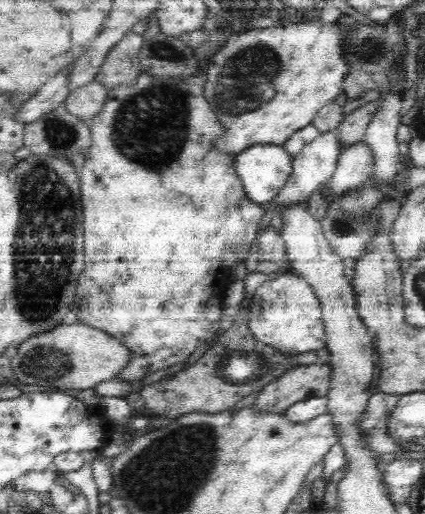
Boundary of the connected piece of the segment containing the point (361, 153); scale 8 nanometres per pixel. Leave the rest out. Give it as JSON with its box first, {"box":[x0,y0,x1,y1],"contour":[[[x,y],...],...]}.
{"box":[327,140,374,197],"contour":[[[364,140],[346,146],[339,155],[338,163],[327,183],[331,197],[358,189],[370,177],[374,169],[374,152]]]}

